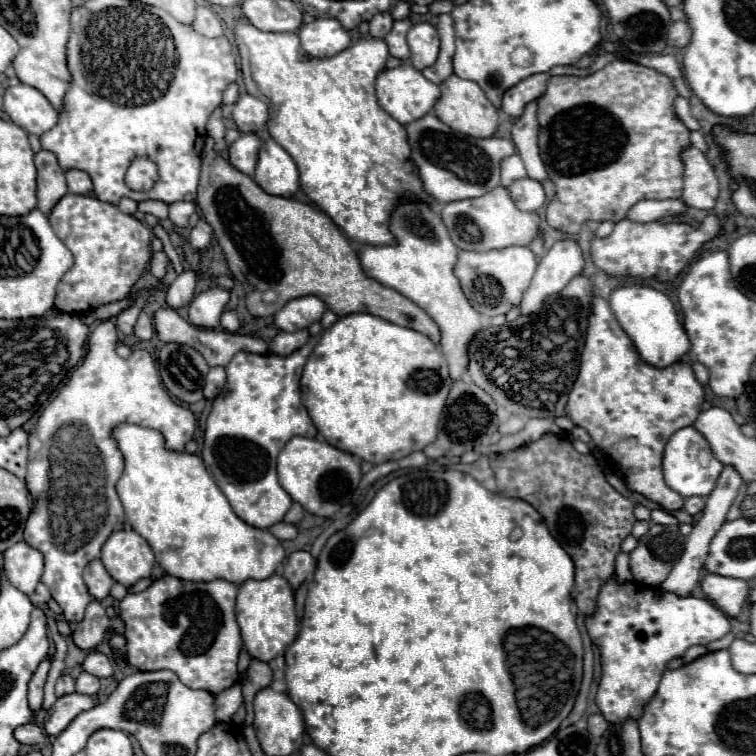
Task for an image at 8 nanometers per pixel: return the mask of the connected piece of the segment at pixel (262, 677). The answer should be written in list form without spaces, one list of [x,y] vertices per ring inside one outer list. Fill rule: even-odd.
[[[251,660],[251,666],[241,682],[243,688],[243,698],[245,698],[245,708],[247,708],[247,724],[253,722],[253,698],[261,688],[267,688],[273,680],[271,668],[267,662],[259,662],[259,660]]]

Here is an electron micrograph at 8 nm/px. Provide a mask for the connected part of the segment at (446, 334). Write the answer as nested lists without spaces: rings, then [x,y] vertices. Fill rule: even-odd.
[[[403,202],[391,216],[391,232],[397,236],[395,246],[363,246],[359,256],[365,272],[381,284],[399,290],[403,296],[423,308],[439,326],[441,342],[439,348],[447,358],[451,378],[461,380],[469,368],[469,340],[481,328],[485,328],[481,314],[469,304],[461,292],[453,268],[457,262],[457,246],[451,242],[449,232],[439,216],[437,208],[421,202]]]

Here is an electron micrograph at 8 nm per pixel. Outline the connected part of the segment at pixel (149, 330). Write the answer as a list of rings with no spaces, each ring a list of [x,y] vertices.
[[[145,310],[139,314],[139,320],[135,324],[135,336],[139,340],[151,340],[153,336],[153,318]]]

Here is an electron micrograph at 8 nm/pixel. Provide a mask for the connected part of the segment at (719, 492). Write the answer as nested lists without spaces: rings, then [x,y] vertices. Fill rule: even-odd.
[[[725,466],[723,472],[721,472],[721,476],[719,476],[719,480],[717,480],[717,486],[707,496],[707,506],[705,506],[701,518],[693,524],[693,532],[687,536],[687,542],[685,542],[685,550],[683,550],[681,560],[673,566],[673,570],[669,572],[667,580],[659,586],[659,590],[673,592],[677,596],[689,596],[693,592],[693,588],[697,586],[697,582],[701,578],[701,570],[703,570],[703,564],[705,564],[705,558],[707,558],[709,544],[711,544],[713,536],[717,534],[717,530],[725,524],[725,516],[727,516],[733,500],[737,498],[739,490],[741,490],[741,484],[743,484],[743,480],[741,480],[741,476],[737,476],[737,470]]]

